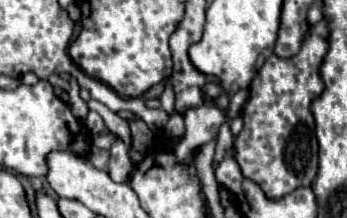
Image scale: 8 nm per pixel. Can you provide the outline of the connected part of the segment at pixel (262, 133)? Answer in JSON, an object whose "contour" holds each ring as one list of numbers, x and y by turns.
{"contour":[[320,21,314,27,312,35,302,43,302,49,300,49,298,55,286,57,286,59,278,57,278,55,270,55,266,59,266,63,262,65,262,69,258,71,256,79,252,81,250,97,248,97,244,109,240,111,240,117,244,119,244,127,234,137,234,145,232,145,234,157,240,165,242,175,246,179,258,183,268,199,282,199,298,187,310,187,316,179,318,141,316,141,316,135,314,135,314,117,310,113,310,103,324,89,324,83,320,81,320,75,318,75,318,67,320,67,322,57,326,55,326,49,328,49,326,37,328,37,326,23]]}

